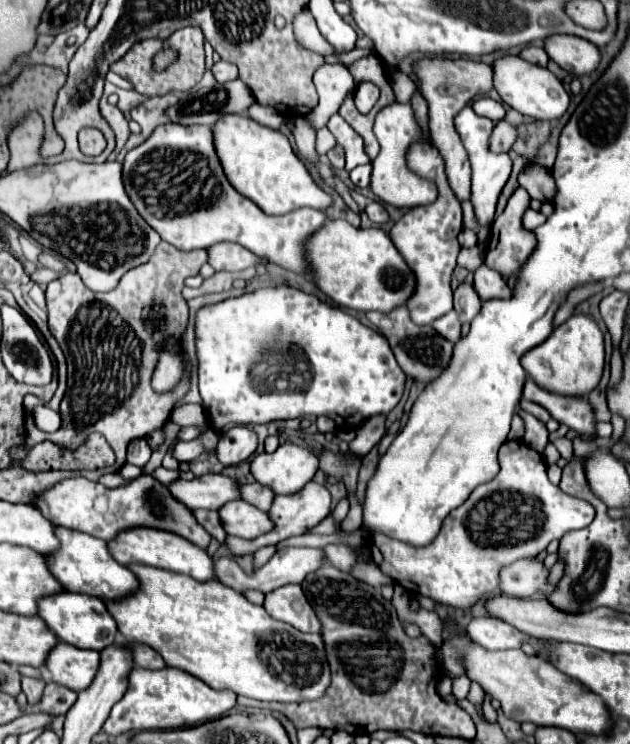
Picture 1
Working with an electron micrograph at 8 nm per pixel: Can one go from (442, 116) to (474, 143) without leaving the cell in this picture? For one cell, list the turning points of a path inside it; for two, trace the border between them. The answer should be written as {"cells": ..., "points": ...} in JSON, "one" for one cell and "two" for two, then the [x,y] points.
{"cells":"two","points":[[470,104],[455,117],[454,124],[458,136],[462,139],[463,145],[467,150],[470,166],[472,167],[471,201]]}

